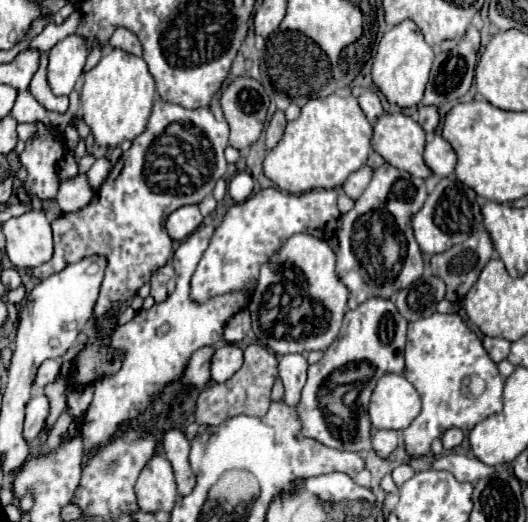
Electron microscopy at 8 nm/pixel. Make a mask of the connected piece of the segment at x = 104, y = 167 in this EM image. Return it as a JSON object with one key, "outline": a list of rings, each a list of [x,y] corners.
{"outline":[[[98,158],[98,160],[92,164],[92,168],[86,172],[86,178],[88,178],[88,184],[90,184],[92,192],[96,192],[96,190],[102,186],[102,182],[106,180],[106,176],[108,176],[110,170],[112,170],[112,164],[110,164],[110,160],[106,160],[106,158]]]}

